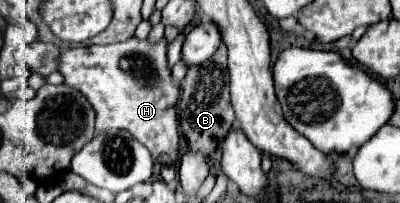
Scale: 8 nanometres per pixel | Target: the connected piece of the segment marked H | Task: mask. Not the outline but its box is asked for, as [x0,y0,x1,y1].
[57,37,179,157]

